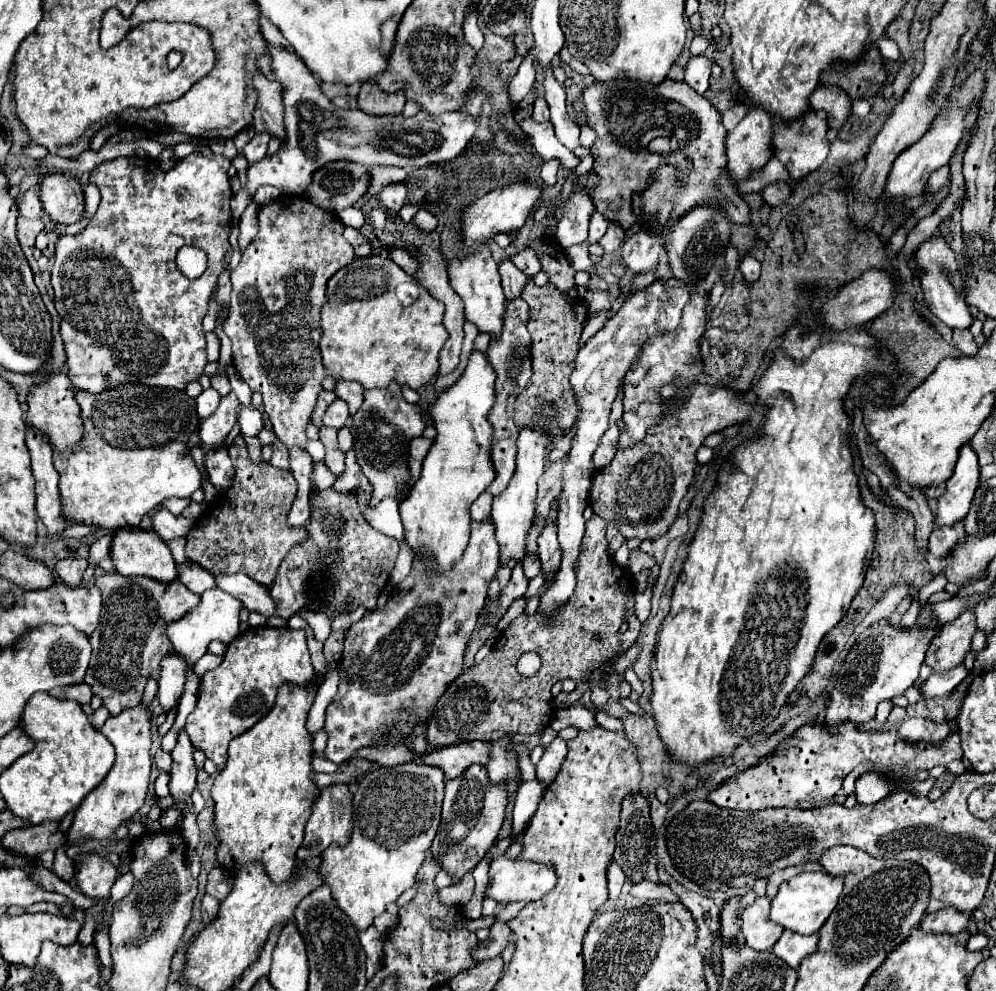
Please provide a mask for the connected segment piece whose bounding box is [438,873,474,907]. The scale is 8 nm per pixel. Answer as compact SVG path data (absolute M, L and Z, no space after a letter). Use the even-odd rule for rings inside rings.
M466 873L458 885L439 889L438 895L444 905L458 905L460 907L460 905L466 905L470 901L472 891L474 891L474 885L468 885L468 873Z

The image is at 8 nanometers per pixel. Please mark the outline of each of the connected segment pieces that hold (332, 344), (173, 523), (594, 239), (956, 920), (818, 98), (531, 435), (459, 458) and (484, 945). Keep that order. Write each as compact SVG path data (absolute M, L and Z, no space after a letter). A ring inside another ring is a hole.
M342 267L330 277L326 285L328 301L320 319L320 351L330 377L360 381L366 389L388 387L390 381L418 389L436 375L438 353L448 339L442 327L444 303L422 287L418 301L404 307L394 293L396 285L404 281L412 281L412 277L400 267ZM374 273L378 273L378 279L370 279Z
M160 509L156 511L156 515L152 517L152 529L164 539L164 543L170 543L172 539L180 539L186 537L188 531L192 529L192 521L188 521L186 517L176 517L172 515L168 509Z
M592 211L592 215L590 215L590 225L588 225L588 229L590 229L588 241L590 241L590 243L598 243L598 241L602 239L602 235L606 233L606 227L608 227L608 221L606 221L598 211Z
M952 907L944 909L944 911L936 911L936 913L928 913L922 923L920 929L924 933L948 933L948 935L958 935L966 921L970 919L970 915L960 915L960 911L952 911Z
M820 85L820 91L816 91L816 95L812 95L812 107L814 107L814 111L828 113L828 127L830 129L840 129L850 115L852 99L840 87Z
M522 429L518 435L518 455L516 455L516 473L508 485L494 501L492 501L492 523L496 529L496 539L500 543L500 567L506 567L510 561L524 561L526 555L526 537L532 529L534 513L536 513L536 483L544 473L546 463L546 447L548 439L536 431Z
M472 351L460 381L440 393L430 409L438 435L424 459L420 479L400 503L404 543L414 555L420 553L422 559L436 563L434 569L426 569L428 577L450 571L464 555L472 523L470 505L494 481L494 467L490 461L492 427L486 419L494 403L494 379L496 373L486 361L486 355Z
M494 923L490 927L490 935L486 941L480 941L480 945L476 949L472 949L472 959L476 963L486 961L486 959L494 959L502 953L502 949L508 945L510 939L510 927L506 923Z

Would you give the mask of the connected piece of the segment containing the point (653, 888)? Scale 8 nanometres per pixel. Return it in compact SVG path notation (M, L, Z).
M642 881L640 885L632 885L632 895L634 897L644 897L644 899L656 899L662 903L678 903L678 895L674 895L674 891L668 885L662 883L650 883L650 881Z

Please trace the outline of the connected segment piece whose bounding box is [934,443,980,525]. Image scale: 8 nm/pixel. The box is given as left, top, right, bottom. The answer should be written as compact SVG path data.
M964 443L960 447L954 475L952 479L948 479L946 493L938 499L938 509L934 511L936 521L940 525L954 525L954 521L966 517L972 497L978 489L978 477L980 477L978 455L970 447L970 443Z

